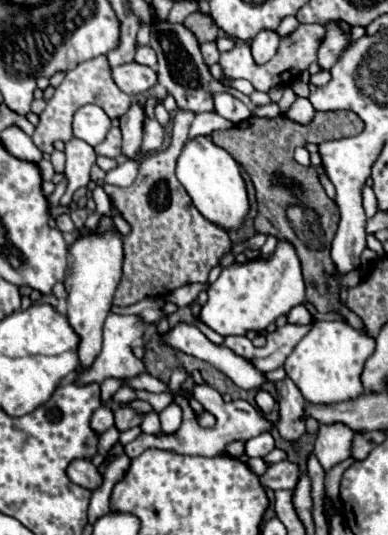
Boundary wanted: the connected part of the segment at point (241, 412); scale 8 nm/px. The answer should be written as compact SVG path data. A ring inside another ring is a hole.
M198 384L194 388L194 398L208 410L216 416L216 426L206 430L206 428L200 428L198 422L194 420L194 414L192 414L192 408L190 408L190 402L186 396L182 396L180 392L174 392L172 394L172 402L178 404L182 408L182 426L172 434L172 436L158 436L141 433L134 442L126 444L126 456L128 458L136 458L140 456L146 448L158 448L158 450L168 450L168 452L176 452L176 454L198 454L198 456L216 456L216 454L222 454L226 452L226 444L232 442L232 440L250 440L262 432L270 432L272 430L272 422L260 414L260 410L246 402L246 400L236 400L236 402L224 402L222 396L210 388L210 386L202 386Z

